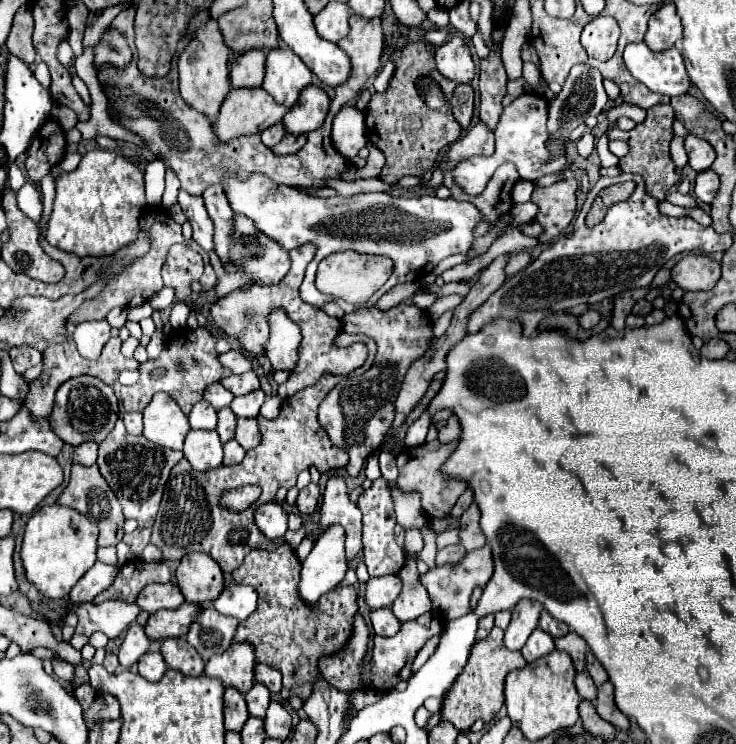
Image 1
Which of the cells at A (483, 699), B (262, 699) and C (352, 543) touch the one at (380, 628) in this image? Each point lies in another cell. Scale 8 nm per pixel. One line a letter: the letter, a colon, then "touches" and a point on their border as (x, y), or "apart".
A: apart
B: apart
C: apart

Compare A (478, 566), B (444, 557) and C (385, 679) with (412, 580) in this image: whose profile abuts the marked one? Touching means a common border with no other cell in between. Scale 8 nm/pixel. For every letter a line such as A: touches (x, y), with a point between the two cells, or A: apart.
A: touches (427, 592)
B: apart
C: touches (417, 618)

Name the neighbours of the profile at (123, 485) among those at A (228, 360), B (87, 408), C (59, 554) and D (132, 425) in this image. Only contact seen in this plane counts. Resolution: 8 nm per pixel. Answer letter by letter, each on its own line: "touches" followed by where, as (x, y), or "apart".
A: apart
B: touches (111, 431)
C: apart
D: touches (127, 430)

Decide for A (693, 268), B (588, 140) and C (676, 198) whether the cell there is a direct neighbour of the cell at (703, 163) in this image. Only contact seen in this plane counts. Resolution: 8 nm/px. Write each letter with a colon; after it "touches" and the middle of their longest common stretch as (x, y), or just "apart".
A: apart
B: apart
C: apart

